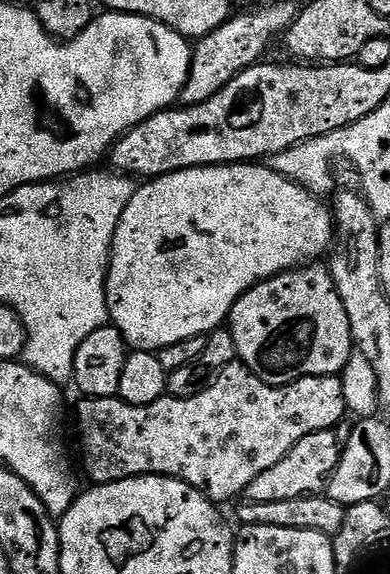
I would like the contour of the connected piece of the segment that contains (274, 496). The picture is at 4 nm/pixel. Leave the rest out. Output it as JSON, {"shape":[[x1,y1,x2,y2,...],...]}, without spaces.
{"shape":[[331,430,328,432,317,432,308,434,272,470,264,470,260,478,252,481,244,493,245,499,251,504,256,502,284,502,288,498,300,498,301,496,312,496,321,493,325,489,326,481,330,479,330,473,338,465,340,455,339,433]]}

